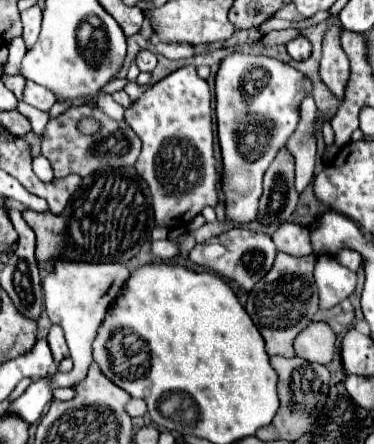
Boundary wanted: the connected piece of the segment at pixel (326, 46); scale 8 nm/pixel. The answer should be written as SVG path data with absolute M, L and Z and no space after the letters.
M332 22L324 32L320 78L336 98L342 98L348 76L350 76L350 64L348 56L340 46L340 26Z

